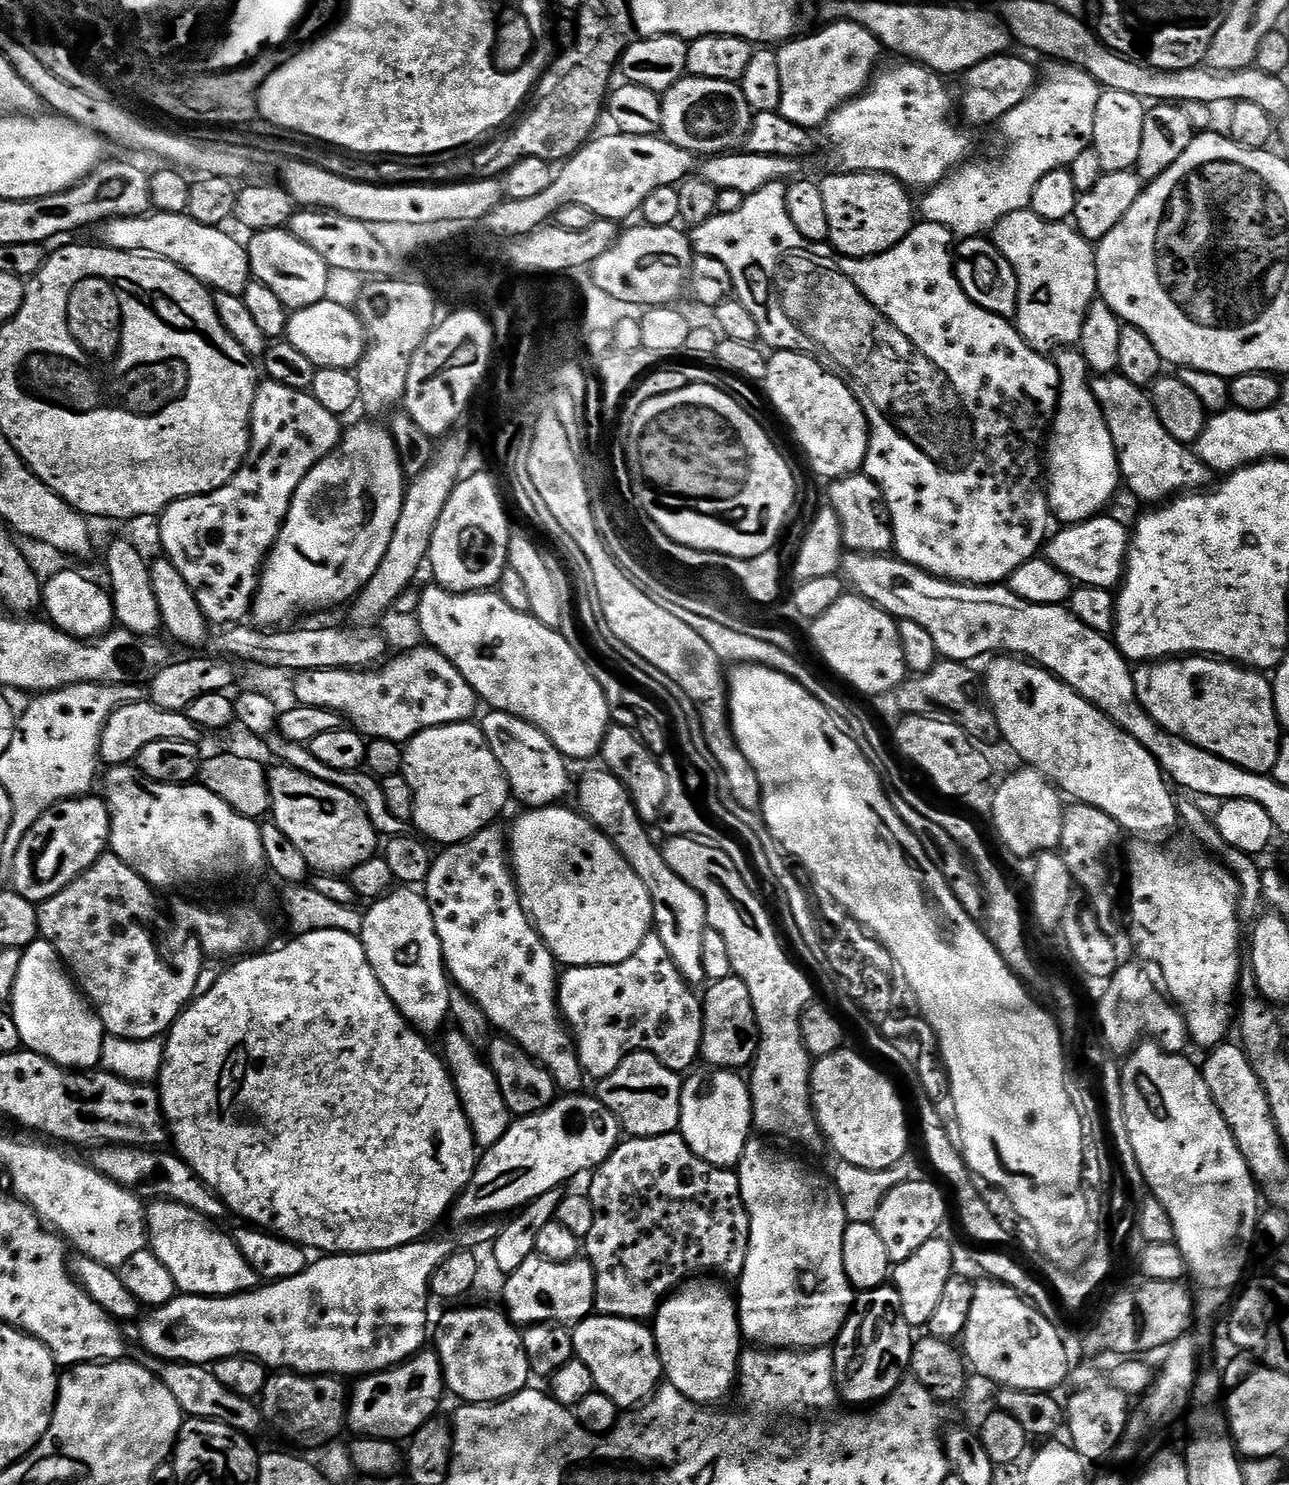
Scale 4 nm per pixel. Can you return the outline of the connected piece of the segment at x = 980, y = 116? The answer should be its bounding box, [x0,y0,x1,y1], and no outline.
[958,55,1038,125]

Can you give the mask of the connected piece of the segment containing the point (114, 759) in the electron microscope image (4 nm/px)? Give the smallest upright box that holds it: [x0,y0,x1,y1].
[100,698,202,766]

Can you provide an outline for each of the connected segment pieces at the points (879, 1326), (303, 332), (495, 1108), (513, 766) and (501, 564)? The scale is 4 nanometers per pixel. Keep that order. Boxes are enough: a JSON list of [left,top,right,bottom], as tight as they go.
[[832,1288,914,1406],[287,298,366,369],[442,1030,514,1150],[478,710,570,809],[426,471,513,592]]

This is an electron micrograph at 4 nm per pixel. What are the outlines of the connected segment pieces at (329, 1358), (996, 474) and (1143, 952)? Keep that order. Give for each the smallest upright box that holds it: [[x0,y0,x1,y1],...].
[[140,1218,501,1378],[690,183,1060,584],[1126,838,1242,1050]]

